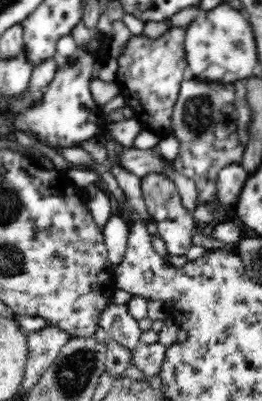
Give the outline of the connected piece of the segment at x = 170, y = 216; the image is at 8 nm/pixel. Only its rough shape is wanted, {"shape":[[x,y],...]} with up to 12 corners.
{"shape":[[141,180],[146,210],[170,256],[192,247],[196,222],[175,183]]}

